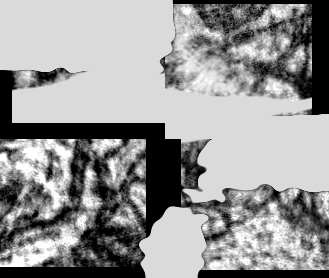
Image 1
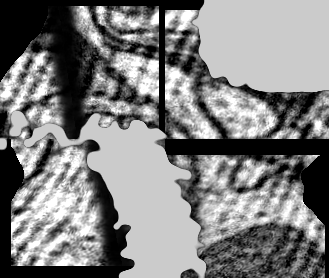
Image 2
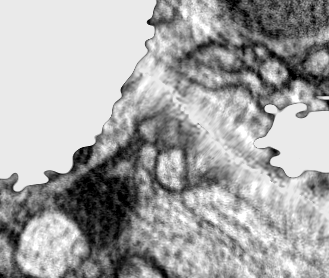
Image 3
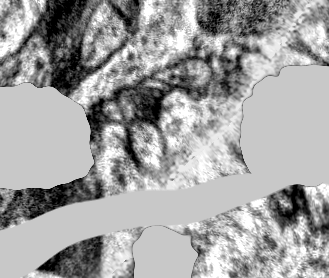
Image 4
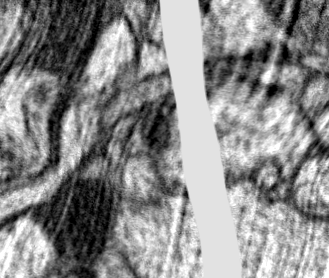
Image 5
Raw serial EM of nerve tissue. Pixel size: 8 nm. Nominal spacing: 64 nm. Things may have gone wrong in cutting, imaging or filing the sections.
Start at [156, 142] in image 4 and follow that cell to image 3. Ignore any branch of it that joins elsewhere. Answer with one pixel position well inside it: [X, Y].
[171, 170]

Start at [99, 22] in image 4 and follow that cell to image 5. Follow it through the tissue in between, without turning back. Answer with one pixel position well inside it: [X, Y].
[116, 50]

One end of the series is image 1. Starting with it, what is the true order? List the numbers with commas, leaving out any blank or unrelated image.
1, 5, 2, 3, 4

